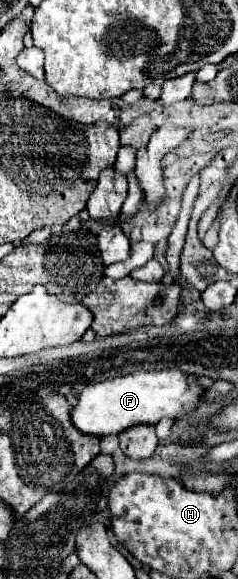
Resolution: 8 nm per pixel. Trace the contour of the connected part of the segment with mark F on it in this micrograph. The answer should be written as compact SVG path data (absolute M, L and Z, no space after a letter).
M160 370L160 372L132 372L126 376L114 376L112 380L106 382L96 382L86 386L80 394L78 394L78 402L70 412L72 424L90 436L106 436L106 434L120 434L130 426L136 424L156 424L160 418L176 418L182 410L184 404L192 404L198 402L202 396L204 388L194 380L190 382L188 376L180 370Z

